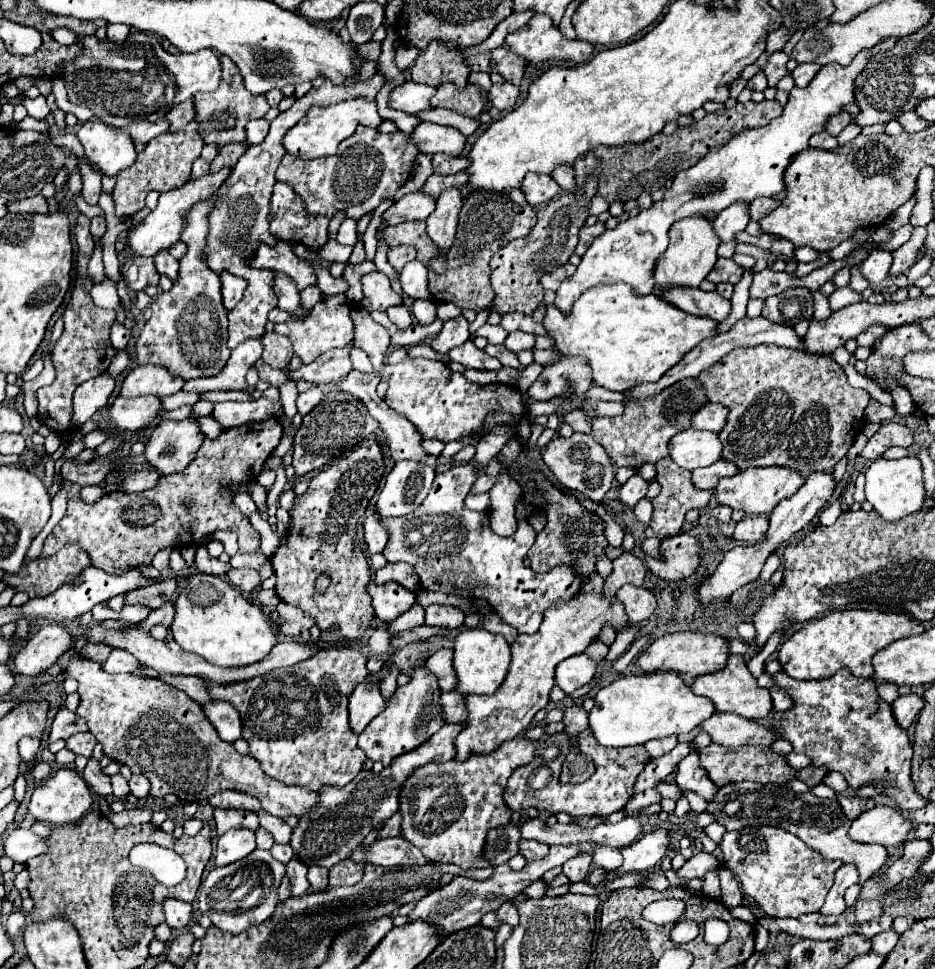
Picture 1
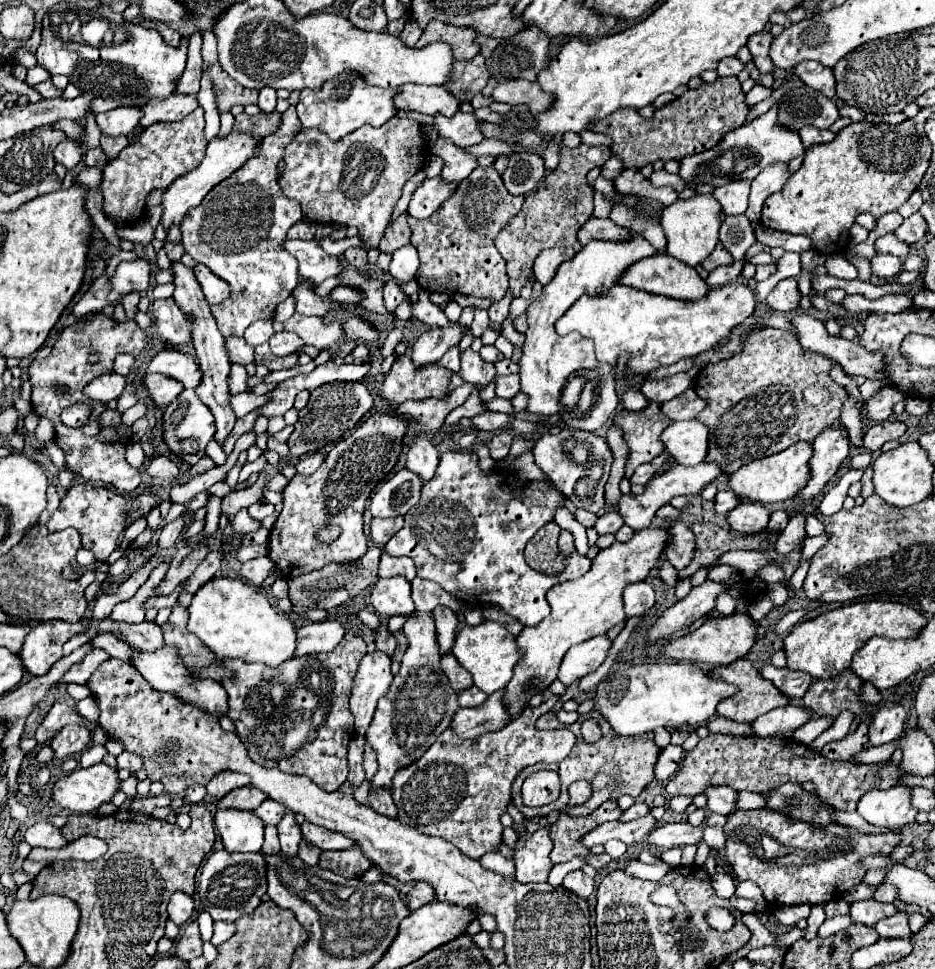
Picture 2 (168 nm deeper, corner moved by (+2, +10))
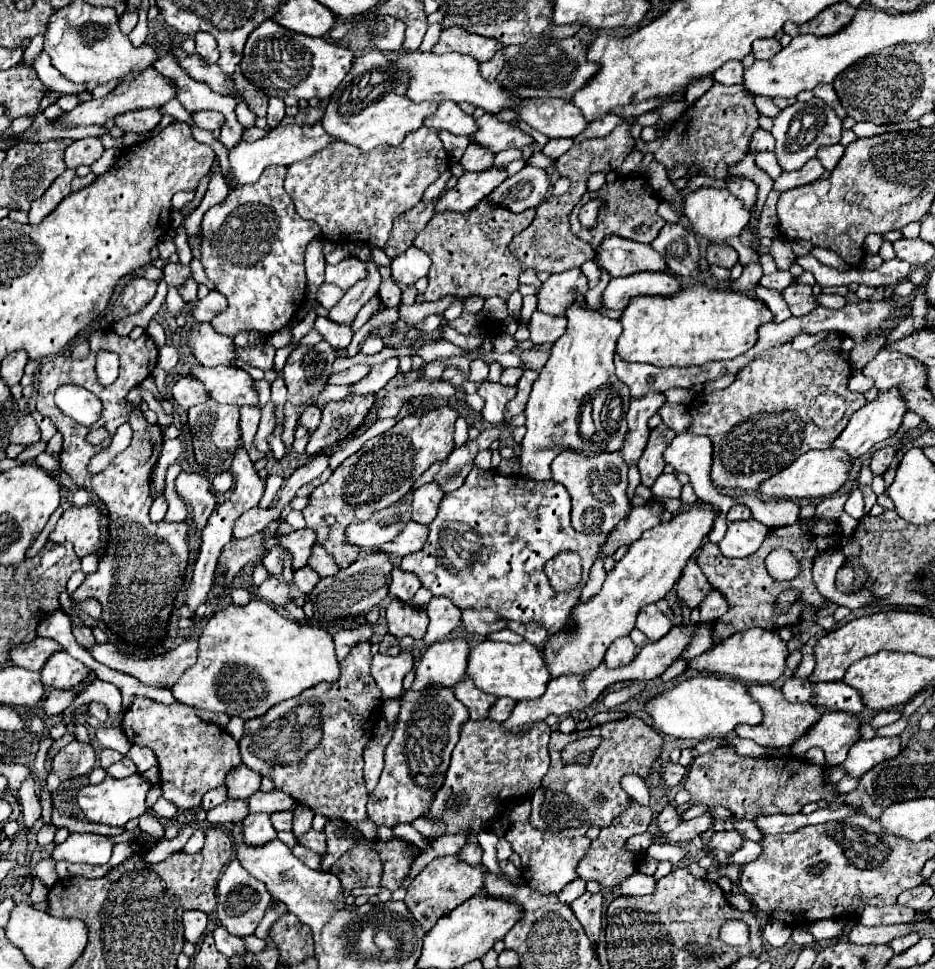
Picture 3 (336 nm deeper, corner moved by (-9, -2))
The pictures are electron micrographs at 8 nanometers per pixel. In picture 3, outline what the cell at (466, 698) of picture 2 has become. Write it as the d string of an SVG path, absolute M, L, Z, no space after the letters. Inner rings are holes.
M498 698L498 702L488 712L488 718L494 720L494 722L504 722L508 718L508 712L512 712L514 704L516 702L510 700L510 698Z

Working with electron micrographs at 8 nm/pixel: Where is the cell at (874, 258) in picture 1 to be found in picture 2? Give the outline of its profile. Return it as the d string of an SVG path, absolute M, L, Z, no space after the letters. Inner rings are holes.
M885 234L885 236L877 238L875 248L877 248L879 254L895 254L895 256L903 256L903 258L911 250L911 246L907 242L903 242L903 240L899 240L895 234Z

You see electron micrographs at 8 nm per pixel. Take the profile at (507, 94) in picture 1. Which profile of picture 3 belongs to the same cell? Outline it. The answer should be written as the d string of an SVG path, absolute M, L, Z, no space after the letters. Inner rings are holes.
M528 98L512 112L548 138L574 138L588 126L582 112L560 98Z

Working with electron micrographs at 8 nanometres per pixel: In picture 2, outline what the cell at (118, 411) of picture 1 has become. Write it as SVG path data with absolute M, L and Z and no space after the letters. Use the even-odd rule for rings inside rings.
M149 374L145 378L145 386L147 386L155 406L167 406L167 404L171 404L185 390L181 382L177 382L175 378L163 376L163 374Z

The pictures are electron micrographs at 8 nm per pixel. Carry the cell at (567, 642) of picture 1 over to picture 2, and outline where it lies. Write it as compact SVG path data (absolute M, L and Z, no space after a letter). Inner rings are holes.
M657 526L657 528L643 528L633 534L627 542L613 542L611 548L601 550L597 558L591 564L591 570L583 574L577 580L557 584L553 590L547 592L547 600L551 602L551 614L537 626L525 628L517 636L517 646L523 652L523 660L513 670L513 678L505 688L505 702L513 716L519 716L523 706L529 702L529 698L535 694L527 690L527 684L535 680L537 688L547 688L559 672L559 666L563 662L563 656L567 650L579 642L585 642L593 636L607 634L609 628L613 628L617 622L625 620L623 612L623 590L627 584L643 582L651 568L657 566L671 534Z

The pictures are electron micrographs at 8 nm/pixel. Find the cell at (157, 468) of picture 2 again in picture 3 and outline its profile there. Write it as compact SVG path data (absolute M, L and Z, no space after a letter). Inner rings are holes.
M180 472L176 478L176 492L178 496L192 506L194 528L202 530L208 522L208 516L212 514L216 506L216 498L210 490L208 478L200 474L188 474Z

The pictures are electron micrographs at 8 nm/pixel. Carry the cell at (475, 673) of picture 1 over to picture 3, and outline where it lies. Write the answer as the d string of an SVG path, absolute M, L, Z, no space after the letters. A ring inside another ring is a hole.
M484 640L478 646L470 648L468 656L468 676L476 682L476 688L494 696L508 696L512 700L532 700L546 690L550 674L544 666L542 654L536 646L528 642L508 644L508 642L490 642Z

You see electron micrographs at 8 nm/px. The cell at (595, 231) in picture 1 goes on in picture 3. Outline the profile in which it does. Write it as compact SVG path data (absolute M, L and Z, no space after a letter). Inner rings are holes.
M606 236L596 252L598 264L614 278L630 276L636 272L664 272L664 258L650 244L636 244L632 240L620 240L620 236Z

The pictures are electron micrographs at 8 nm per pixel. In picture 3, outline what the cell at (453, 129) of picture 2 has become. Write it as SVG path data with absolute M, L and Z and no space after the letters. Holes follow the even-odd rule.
M484 114L482 118L476 120L478 130L470 138L472 142L490 148L494 154L506 150L506 148L522 148L532 144L532 138L524 134L520 128L510 126L508 122L496 120L494 114Z

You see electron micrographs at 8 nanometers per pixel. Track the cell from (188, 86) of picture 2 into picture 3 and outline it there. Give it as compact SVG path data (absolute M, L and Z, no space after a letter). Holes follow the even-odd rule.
M200 32L194 36L196 40L196 54L204 60L204 62L216 62L218 60L218 48L216 48L216 40L212 34L206 34L206 32Z

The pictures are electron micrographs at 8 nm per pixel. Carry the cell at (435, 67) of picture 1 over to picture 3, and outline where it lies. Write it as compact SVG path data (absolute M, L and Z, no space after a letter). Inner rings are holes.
M458 26L442 30L440 40L432 48L432 52L436 52L436 54L446 54L446 52L470 54L478 62L490 60L496 54L496 50L498 50L496 40L490 40L490 38L484 38L478 34L470 34Z

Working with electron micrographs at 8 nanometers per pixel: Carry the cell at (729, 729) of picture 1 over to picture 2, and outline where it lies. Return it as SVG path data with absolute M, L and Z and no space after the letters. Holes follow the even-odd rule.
M789 704L785 708L777 708L773 712L767 712L765 716L759 716L751 726L755 730L755 736L775 736L775 738L793 738L793 732L803 726L807 720L811 720L811 712Z

